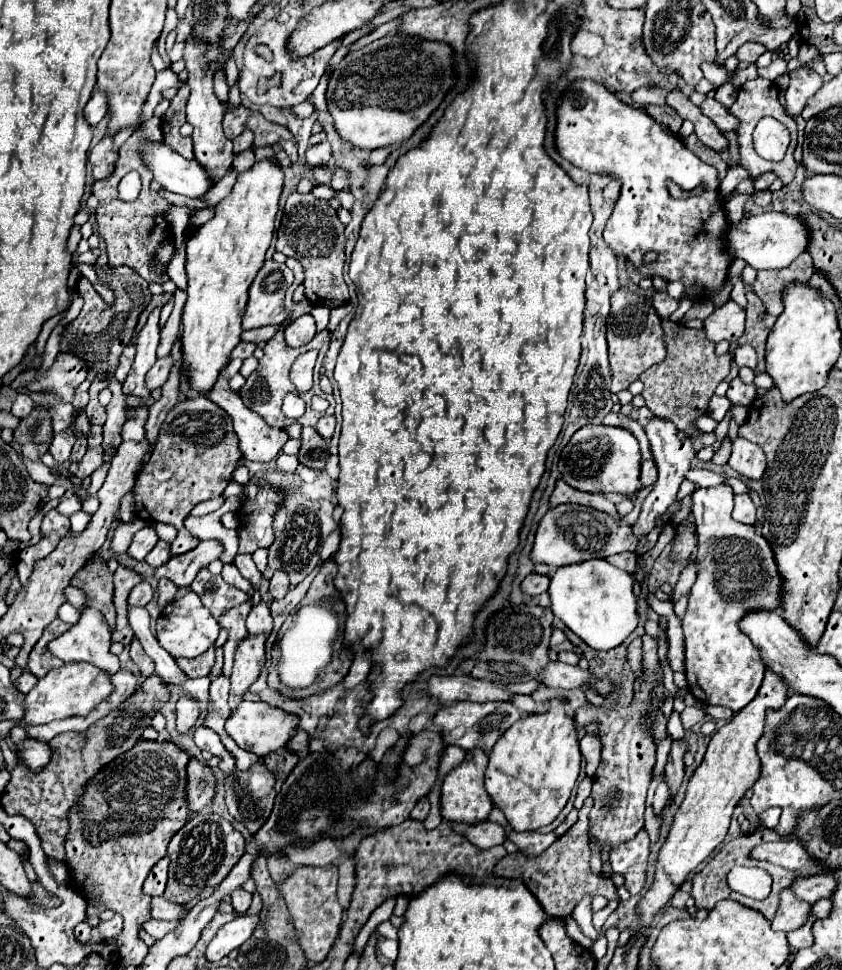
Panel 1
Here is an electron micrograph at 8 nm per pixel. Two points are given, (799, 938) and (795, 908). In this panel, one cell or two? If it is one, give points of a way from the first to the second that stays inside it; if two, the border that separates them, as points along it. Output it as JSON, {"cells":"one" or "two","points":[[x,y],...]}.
{"cells":"two","points":[[786,932],[791,932],[795,929],[800,929],[801,927],[804,927],[805,923],[809,920],[810,912],[812,912]]}

